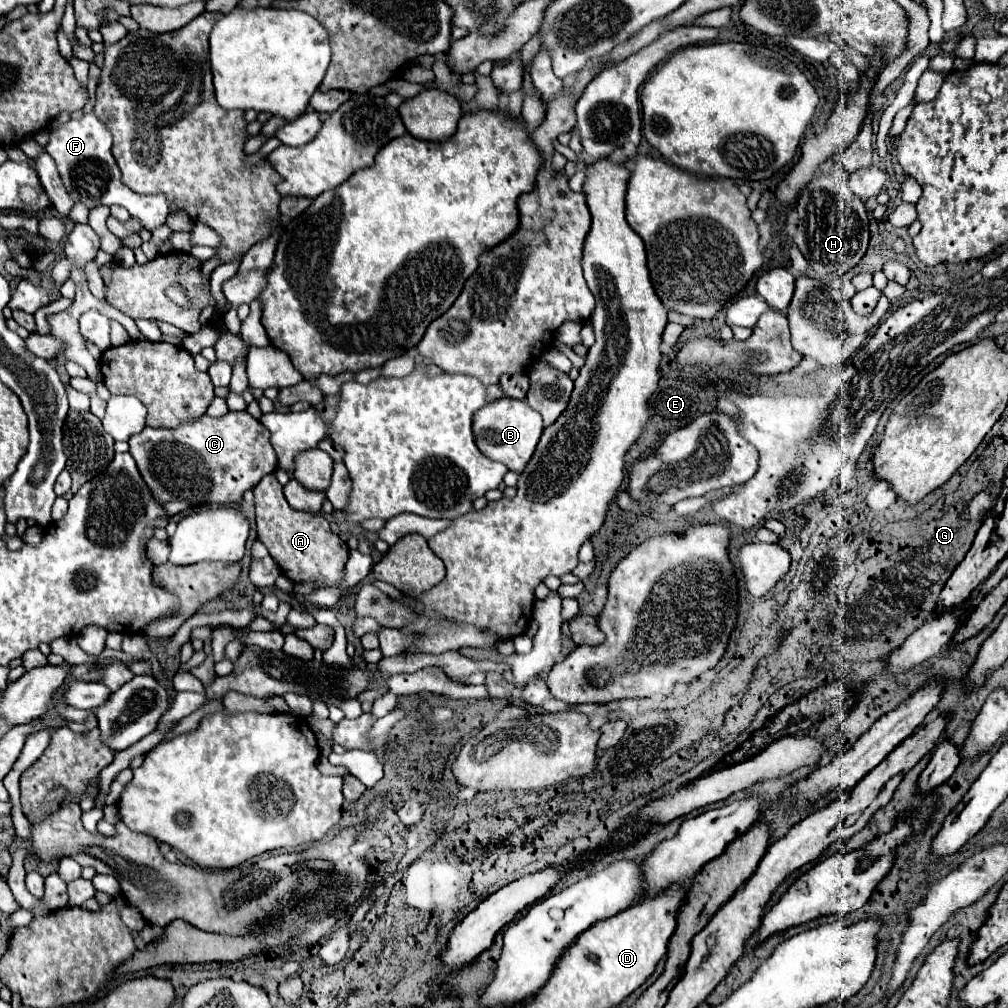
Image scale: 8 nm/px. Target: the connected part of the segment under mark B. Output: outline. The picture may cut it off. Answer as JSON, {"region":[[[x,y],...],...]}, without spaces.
{"region":[[[510,397],[496,399],[490,405],[478,409],[474,413],[474,421],[472,421],[472,431],[476,437],[478,449],[488,459],[500,461],[510,471],[516,471],[516,473],[522,473],[522,469],[530,461],[530,457],[538,445],[538,437],[542,435],[542,429],[544,429],[542,415],[538,411],[530,409],[530,405],[526,401],[518,401],[518,399],[510,399]]]}

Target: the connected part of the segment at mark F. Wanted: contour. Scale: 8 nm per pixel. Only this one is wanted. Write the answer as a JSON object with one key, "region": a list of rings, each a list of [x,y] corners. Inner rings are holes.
{"region":[[[86,113],[80,119],[70,119],[62,127],[52,129],[44,151],[56,161],[62,183],[76,203],[82,203],[88,209],[94,209],[98,205],[120,205],[128,209],[134,219],[142,221],[148,231],[154,231],[156,227],[164,225],[168,217],[168,203],[164,195],[138,195],[130,191],[122,183],[122,173],[118,169],[118,163],[114,161],[110,147],[110,129],[106,129],[106,125],[96,117],[96,113]]]}

